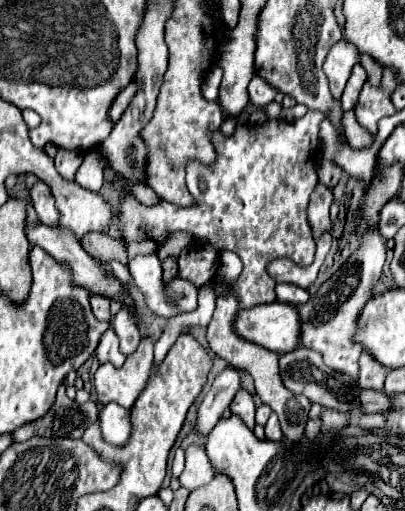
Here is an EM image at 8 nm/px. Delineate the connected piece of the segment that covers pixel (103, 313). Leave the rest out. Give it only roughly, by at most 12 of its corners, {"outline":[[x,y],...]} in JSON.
{"outline":[[91,296],[91,308],[97,320],[111,320],[109,300]]}

